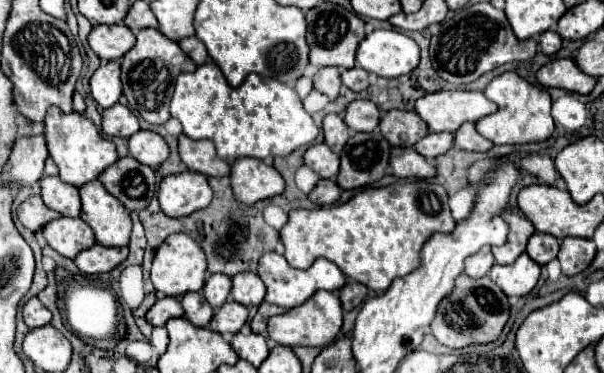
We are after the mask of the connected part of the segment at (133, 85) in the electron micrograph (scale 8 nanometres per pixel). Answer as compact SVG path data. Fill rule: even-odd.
M145 28L139 30L137 34L137 44L121 58L121 80L123 80L123 96L129 102L129 110L135 114L135 110L139 112L139 116L149 122L149 124L165 124L169 120L169 100L173 94L173 80L175 76L179 76L181 72L195 72L195 64L185 56L185 52L177 46L177 42L169 40L167 36L163 36L159 30L155 28Z

